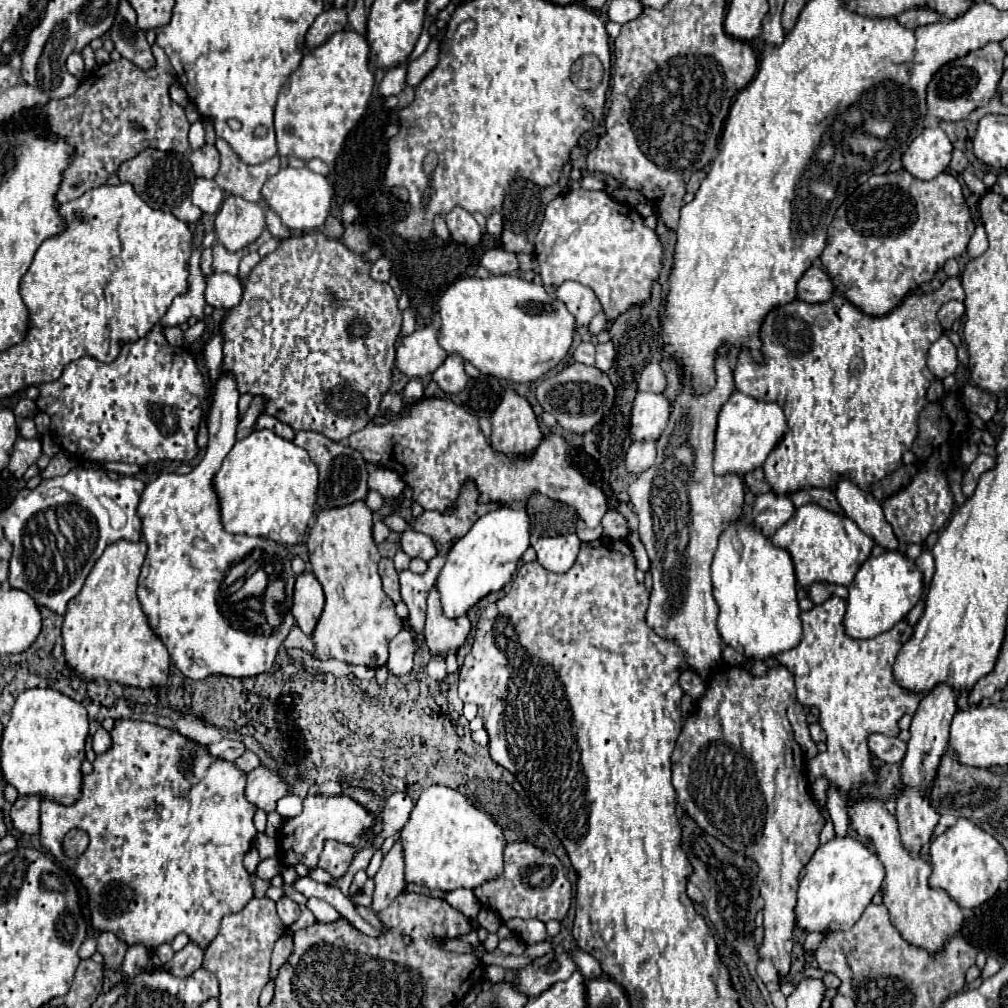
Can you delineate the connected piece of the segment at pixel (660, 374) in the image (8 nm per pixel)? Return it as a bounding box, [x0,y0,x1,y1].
[637,361,665,393]

